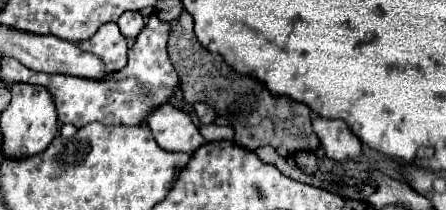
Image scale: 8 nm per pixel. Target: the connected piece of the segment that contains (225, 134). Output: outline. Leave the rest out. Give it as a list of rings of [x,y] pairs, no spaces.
[[[207,124],[199,126],[199,132],[203,134],[205,140],[233,140],[235,130],[231,126],[217,126],[217,124]]]

